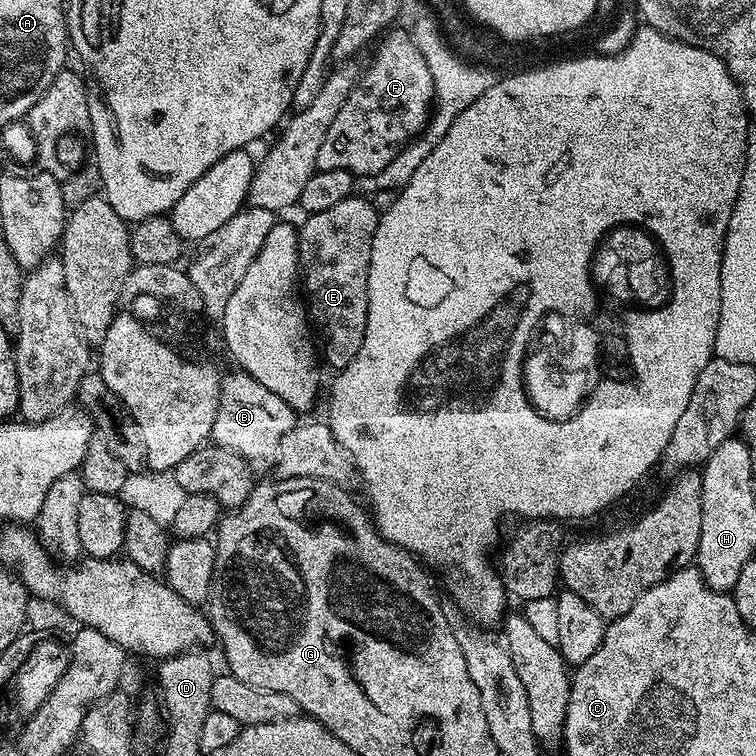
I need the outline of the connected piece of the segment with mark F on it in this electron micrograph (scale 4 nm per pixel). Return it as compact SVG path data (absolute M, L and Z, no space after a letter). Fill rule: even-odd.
M389 31L379 41L380 49L372 65L363 69L356 89L346 98L342 110L338 110L338 118L334 118L330 130L326 130L326 138L322 138L322 150L318 150L317 169L346 170L355 177L373 176L386 170L386 166L398 158L401 150L427 128L436 98L434 78L430 78L430 66L426 66L426 58L422 58L422 50L418 50L413 42L411 31L396 31Z

